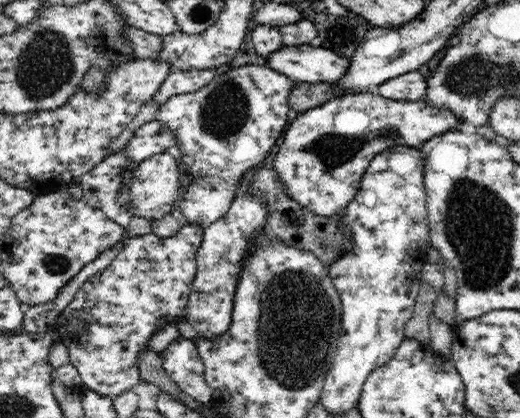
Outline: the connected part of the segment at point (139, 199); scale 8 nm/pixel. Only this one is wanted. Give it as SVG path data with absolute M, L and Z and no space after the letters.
M157 152L141 161L133 171L133 180L130 190L130 205L133 215L144 217L148 220L156 220L170 214L174 209L178 189L180 189L180 172L178 172L178 158L174 152Z

